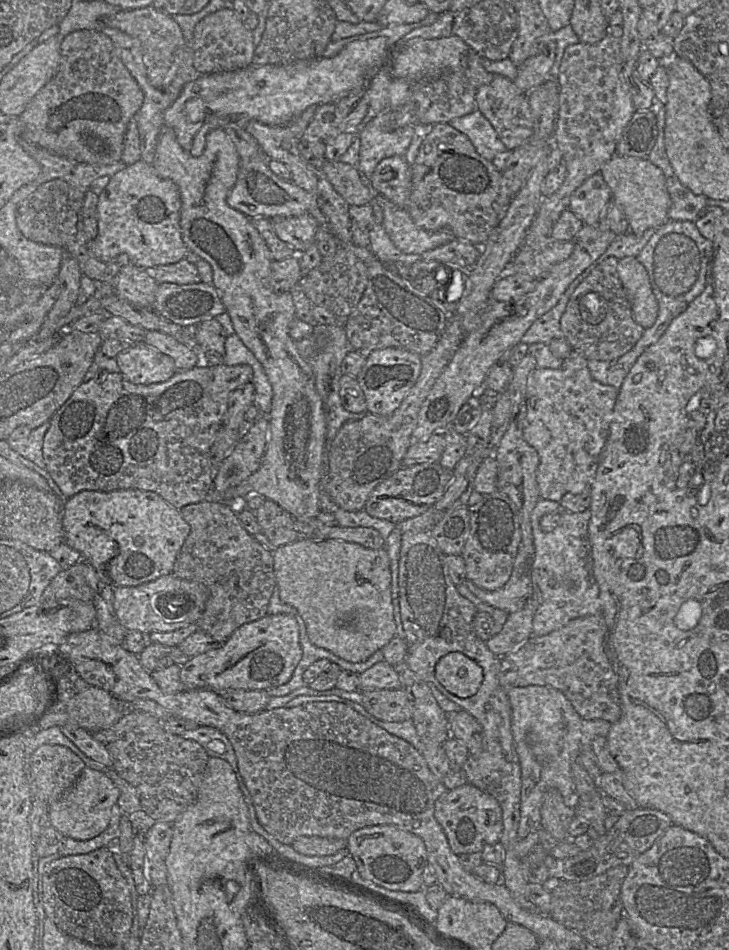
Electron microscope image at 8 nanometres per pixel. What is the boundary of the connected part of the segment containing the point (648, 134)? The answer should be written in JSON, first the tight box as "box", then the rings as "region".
{"box":[615,110,657,158],"region":[[[650,110],[635,111],[623,129],[615,154],[647,158],[657,140],[657,120]]]}

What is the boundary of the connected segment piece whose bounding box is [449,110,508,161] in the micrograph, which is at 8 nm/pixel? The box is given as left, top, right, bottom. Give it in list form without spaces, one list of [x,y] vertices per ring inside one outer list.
[[[478,110],[453,119],[449,124],[465,134],[477,153],[491,161],[497,154],[508,151],[489,120]]]

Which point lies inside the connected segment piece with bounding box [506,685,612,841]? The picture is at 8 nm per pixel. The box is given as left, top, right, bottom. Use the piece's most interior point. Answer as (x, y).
(549, 735)

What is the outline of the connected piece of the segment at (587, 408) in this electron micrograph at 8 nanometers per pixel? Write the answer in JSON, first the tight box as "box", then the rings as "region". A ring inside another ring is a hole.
{"box":[522,351,619,503],"region":[[[572,351],[560,368],[537,367],[528,376],[522,434],[539,456],[536,481],[540,499],[559,503],[566,494],[590,490],[596,476],[619,390],[594,380],[587,365],[585,357]]]}

